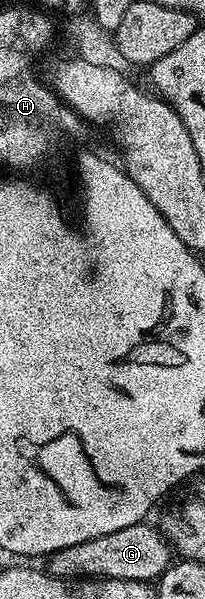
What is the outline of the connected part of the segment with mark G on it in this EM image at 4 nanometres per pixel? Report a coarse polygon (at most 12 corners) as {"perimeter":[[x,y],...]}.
{"perimeter":[[144,521],[46,556],[55,577],[158,580],[173,556]]}

